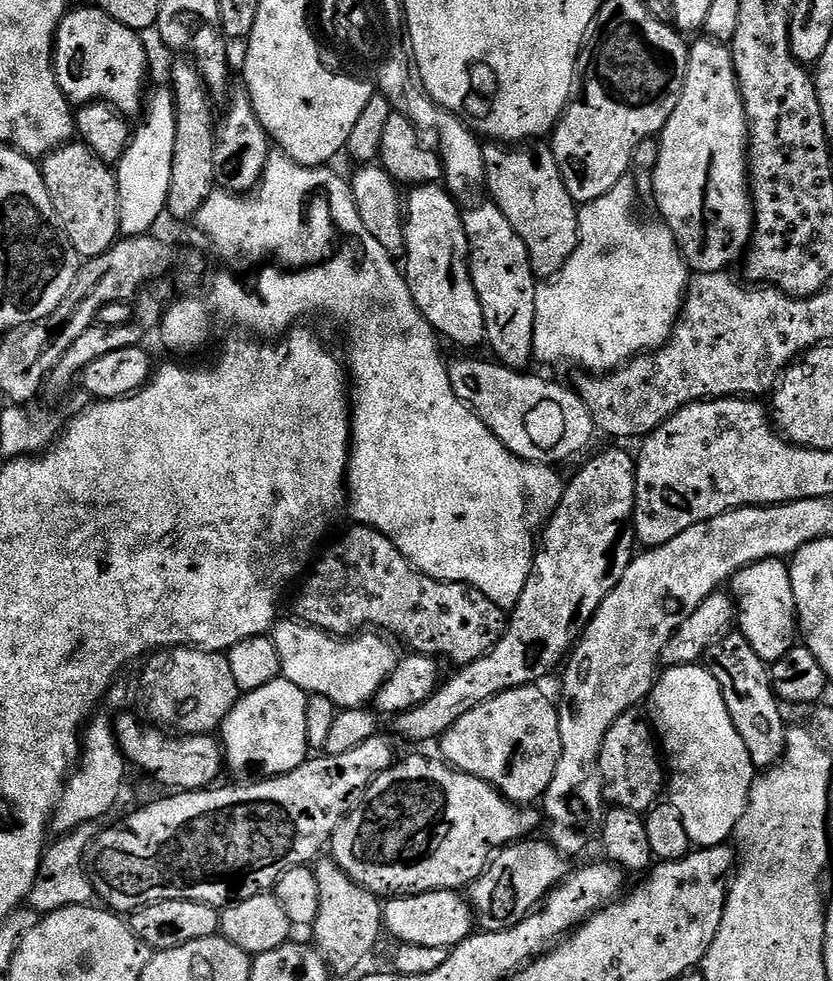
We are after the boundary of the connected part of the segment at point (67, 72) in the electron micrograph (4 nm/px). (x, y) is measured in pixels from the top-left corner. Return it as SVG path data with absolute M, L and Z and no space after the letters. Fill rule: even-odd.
M75 8L64 13L56 31L56 81L62 94L73 106L103 102L132 118L135 112L141 111L146 96L144 79L148 76L148 52L140 41L141 33L130 26L122 26L122 22L110 18L101 8Z

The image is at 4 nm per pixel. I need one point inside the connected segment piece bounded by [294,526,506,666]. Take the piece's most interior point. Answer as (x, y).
(362, 582)

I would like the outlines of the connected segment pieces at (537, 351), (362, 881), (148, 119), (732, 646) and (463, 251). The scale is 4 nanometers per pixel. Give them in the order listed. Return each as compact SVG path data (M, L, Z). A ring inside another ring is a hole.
M629 174L618 178L617 184L610 186L610 190L606 190L606 194L602 194L602 198L594 198L594 202L579 205L578 246L574 250L574 254L570 254L570 258L566 262L566 266L562 266L559 276L541 283L536 289L532 354L537 361L541 360L544 364L577 364L578 367L584 368L580 370L587 370L592 374L607 374L619 368L620 365L628 363L633 356L661 348L672 336L676 320L684 306L684 292L688 289L690 269L667 224L663 222L647 224L646 221L636 217L636 180L634 176Z
M412 756L409 760L401 759L399 762L393 764L390 770L386 770L382 775L373 780L371 786L364 791L364 796L359 804L344 817L344 821L336 827L336 833L333 834L331 838L331 859L335 860L336 864L342 866L342 870L346 870L346 874L350 874L350 878L354 878L354 882L358 882L366 890L375 892L376 895L381 898L417 896L423 892L437 892L438 890L446 890L447 888L453 890L467 889L474 881L480 878L485 868L488 867L489 860L491 860L501 848L506 848L509 844L515 844L518 840L531 837L533 833L535 833L532 831L534 831L539 824L541 827L542 816L535 807L521 806L513 800L508 800L497 788L490 786L482 778L460 772L443 759L435 759L436 760L431 760L428 756Z
M164 86L147 97L142 112L144 121L135 125L126 154L115 165L118 186L120 231L125 237L147 236L165 215L170 194L170 173L174 166L174 98L171 87Z
M732 630L716 644L710 646L702 657L710 674L718 678L718 686L722 686L722 698L726 698L726 710L730 710L730 718L742 734L742 742L746 742L746 750L750 750L752 764L758 770L767 770L775 766L784 757L786 734L788 728L784 724L784 716L780 713L781 701L772 689L772 677L769 665L746 642L739 631Z
M422 184L411 189L412 192L402 204L404 213L404 250L402 253L402 271L404 279L408 281L410 286L410 294L414 298L416 308L424 316L424 321L432 327L433 332L441 337L449 336L454 343L460 348L476 348L479 344L485 343L484 335L486 334L486 322L482 318L482 302L478 302L478 290L474 290L474 282L470 278L470 266L468 265L468 239L466 238L466 230L464 229L464 217L462 215L461 205L456 205L457 197L449 192L447 187L440 184Z

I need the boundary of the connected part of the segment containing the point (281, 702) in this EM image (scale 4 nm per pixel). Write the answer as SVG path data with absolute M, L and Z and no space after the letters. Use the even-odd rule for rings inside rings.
M283 678L274 682L266 682L253 692L246 692L237 700L236 705L230 710L228 717L224 719L218 736L222 741L224 758L227 771L233 772L244 782L253 778L271 778L281 776L290 770L294 770L299 764L309 759L310 749L306 742L306 706L308 705L308 693L302 691L294 682Z

